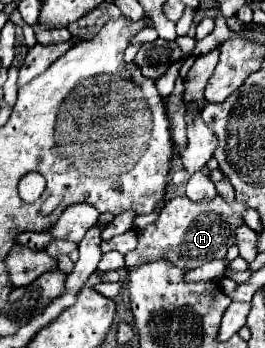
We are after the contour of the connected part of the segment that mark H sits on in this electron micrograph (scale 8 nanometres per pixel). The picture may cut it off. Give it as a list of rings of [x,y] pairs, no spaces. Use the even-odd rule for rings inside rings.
[[[217,194],[213,200],[201,202],[189,202],[185,196],[173,198],[159,212],[153,228],[149,224],[147,228],[139,230],[139,244],[133,252],[125,256],[125,264],[127,268],[133,268],[159,258],[167,258],[181,268],[197,268],[215,258],[225,258],[227,248],[235,242],[235,230],[245,224],[245,210],[247,204],[241,204],[239,200],[227,202],[221,194]]]

